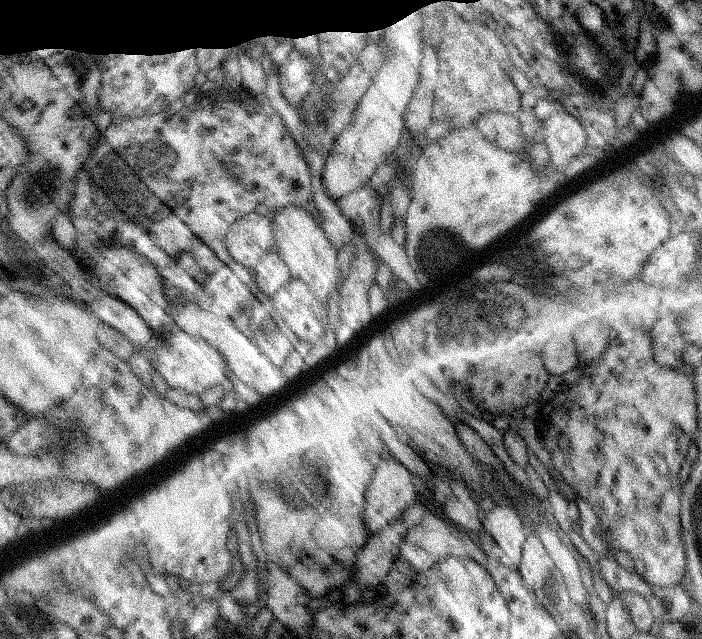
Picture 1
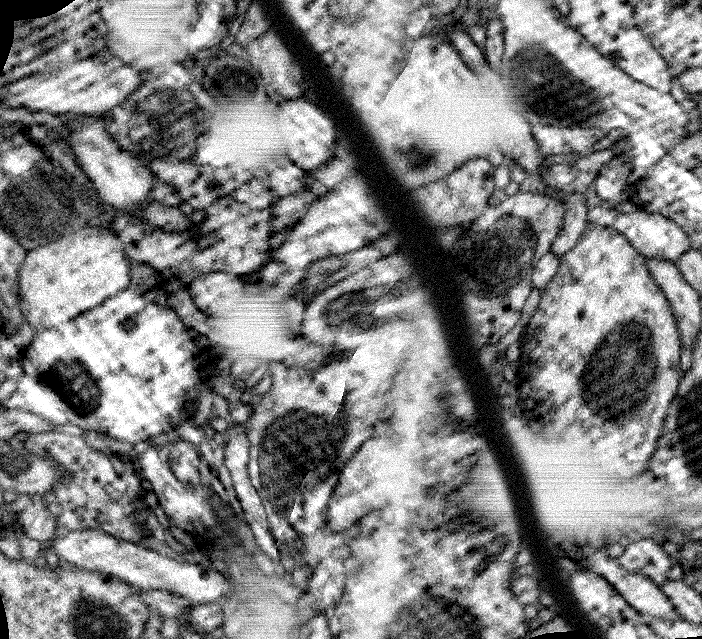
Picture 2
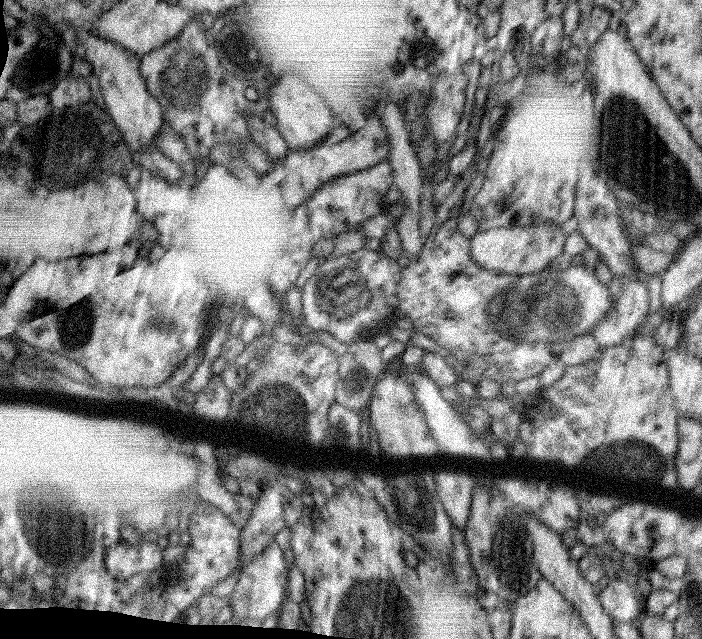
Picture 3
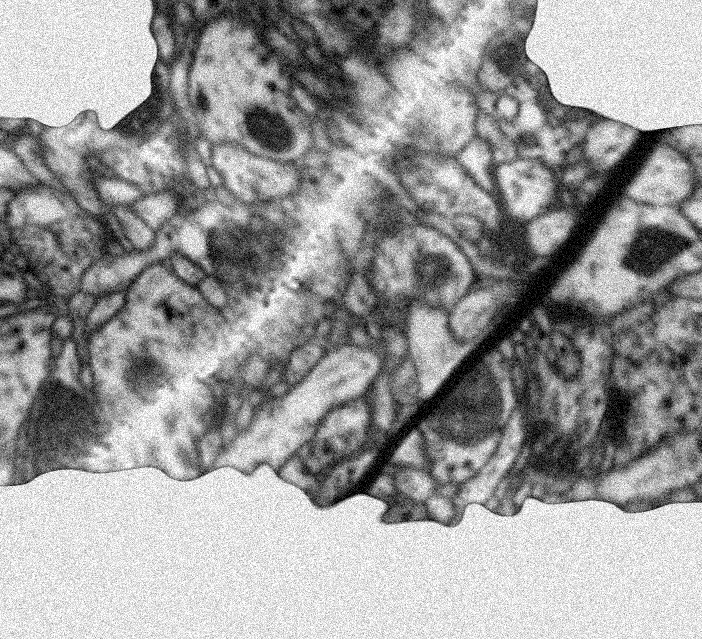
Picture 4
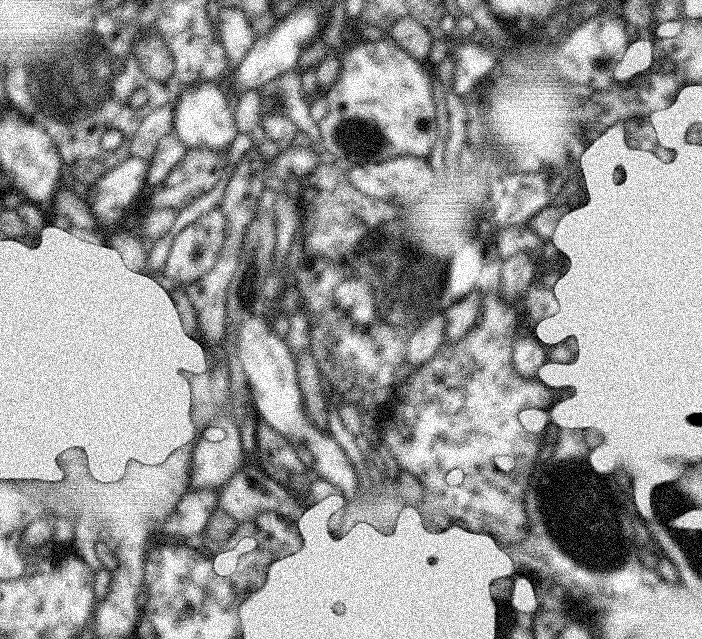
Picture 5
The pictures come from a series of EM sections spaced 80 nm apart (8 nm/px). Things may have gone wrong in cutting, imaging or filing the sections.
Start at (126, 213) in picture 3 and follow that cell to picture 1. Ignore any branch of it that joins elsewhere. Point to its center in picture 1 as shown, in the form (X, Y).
(36, 346)

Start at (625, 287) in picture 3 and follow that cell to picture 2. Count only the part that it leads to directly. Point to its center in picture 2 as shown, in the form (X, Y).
(576, 210)

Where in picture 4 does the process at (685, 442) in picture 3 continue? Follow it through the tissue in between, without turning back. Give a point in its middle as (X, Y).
(105, 308)

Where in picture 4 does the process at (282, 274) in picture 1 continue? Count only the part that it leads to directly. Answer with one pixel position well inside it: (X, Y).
(477, 157)

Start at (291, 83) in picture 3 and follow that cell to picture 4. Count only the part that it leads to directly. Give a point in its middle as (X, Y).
(448, 124)

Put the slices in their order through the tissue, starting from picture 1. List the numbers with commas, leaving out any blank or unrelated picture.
1, 5, 4, 2, 3

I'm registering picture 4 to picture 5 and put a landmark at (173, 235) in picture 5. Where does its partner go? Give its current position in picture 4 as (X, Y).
(460, 241)

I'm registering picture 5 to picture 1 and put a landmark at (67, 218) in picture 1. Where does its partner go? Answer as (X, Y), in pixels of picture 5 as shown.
(2, 106)

